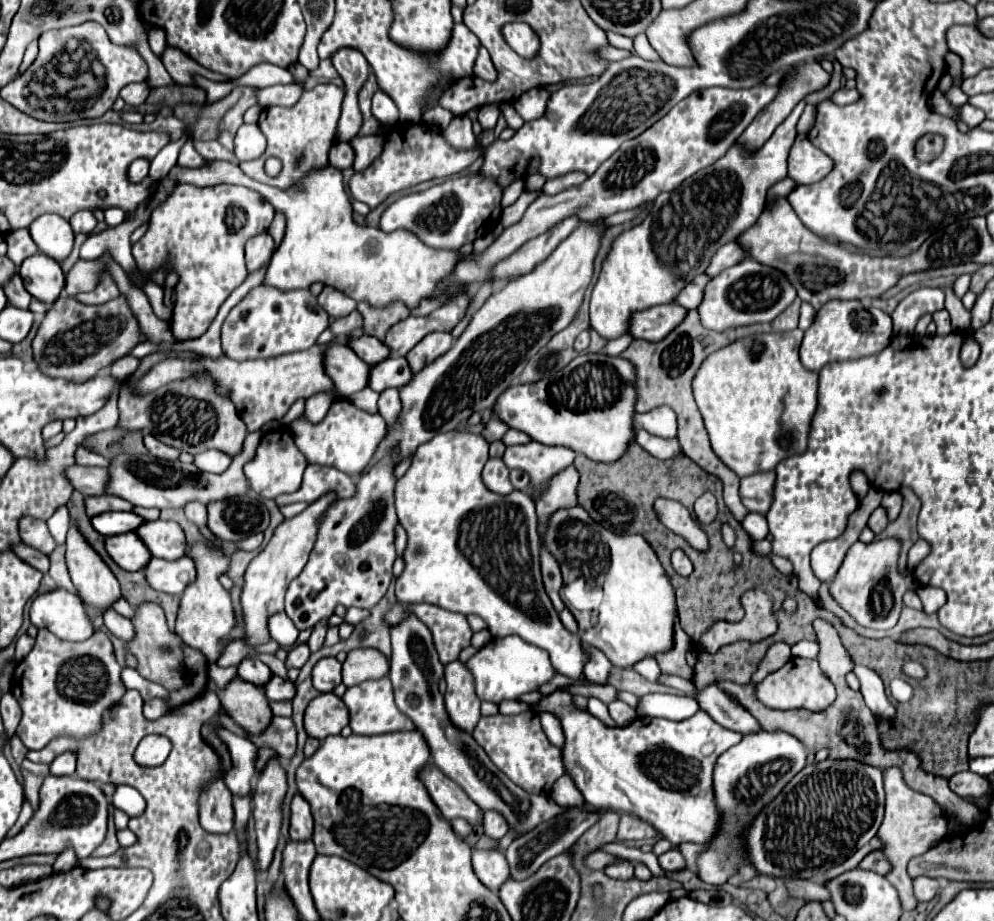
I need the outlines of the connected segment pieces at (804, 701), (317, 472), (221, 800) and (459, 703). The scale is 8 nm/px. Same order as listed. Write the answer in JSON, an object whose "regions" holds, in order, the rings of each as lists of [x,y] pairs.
{"regions":[[[[793,657],[785,663],[783,669],[769,673],[757,685],[757,699],[771,709],[809,709],[809,711],[823,711],[835,699],[833,683],[821,673],[817,659]]],[[[307,465],[299,491],[279,495],[275,501],[277,501],[277,505],[289,505],[289,503],[297,503],[297,501],[313,503],[329,491],[337,491],[341,499],[349,499],[355,495],[353,479],[333,467]]],[[[223,775],[213,781],[201,793],[199,801],[199,821],[201,827],[215,835],[225,835],[233,829],[233,795],[223,783]]],[[[453,661],[445,667],[445,681],[447,681],[445,691],[447,715],[451,723],[457,725],[457,729],[471,733],[481,719],[479,713],[481,701],[475,695],[473,675],[461,661]]]]}

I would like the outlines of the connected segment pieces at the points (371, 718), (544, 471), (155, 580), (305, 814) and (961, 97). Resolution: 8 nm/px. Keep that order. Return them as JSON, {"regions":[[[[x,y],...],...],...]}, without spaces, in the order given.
{"regions":[[[[381,677],[381,679],[373,679],[373,681],[359,683],[355,687],[349,687],[341,699],[349,709],[349,727],[357,735],[381,735],[381,733],[415,729],[415,723],[397,709],[393,701],[393,687],[389,677]]],[[[537,441],[525,445],[511,445],[505,449],[503,461],[509,469],[523,469],[529,475],[529,497],[535,501],[541,497],[549,479],[569,467],[577,457],[575,451],[567,447],[549,447]]],[[[151,557],[151,561],[143,569],[147,583],[155,591],[163,591],[169,595],[181,595],[181,591],[195,581],[195,565],[191,559],[181,557],[177,561],[165,561]]],[[[295,793],[291,801],[289,837],[293,841],[305,841],[305,839],[311,839],[311,835],[313,835],[313,817],[311,817],[309,803],[299,793]]],[[[951,87],[949,91],[945,91],[945,97],[949,99],[949,103],[951,103],[953,109],[959,109],[959,107],[965,105],[967,99],[969,99],[969,97],[959,89],[959,87]]]]}

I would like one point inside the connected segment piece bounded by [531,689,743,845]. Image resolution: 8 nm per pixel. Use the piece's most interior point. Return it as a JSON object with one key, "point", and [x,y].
{"point":[660,770]}

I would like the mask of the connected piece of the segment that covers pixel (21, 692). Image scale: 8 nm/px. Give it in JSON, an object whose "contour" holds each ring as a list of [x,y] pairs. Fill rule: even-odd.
{"contour":[[[39,629],[35,647],[15,667],[17,681],[13,693],[23,709],[17,735],[27,749],[43,749],[53,737],[87,737],[99,731],[101,715],[117,703],[125,687],[121,683],[121,665],[115,661],[113,645],[103,631],[81,643],[57,639],[47,629]]]}

